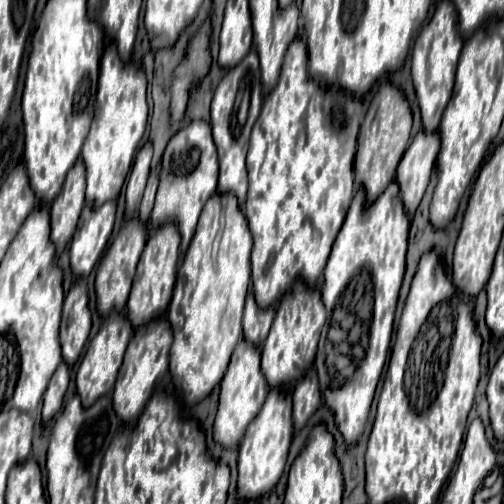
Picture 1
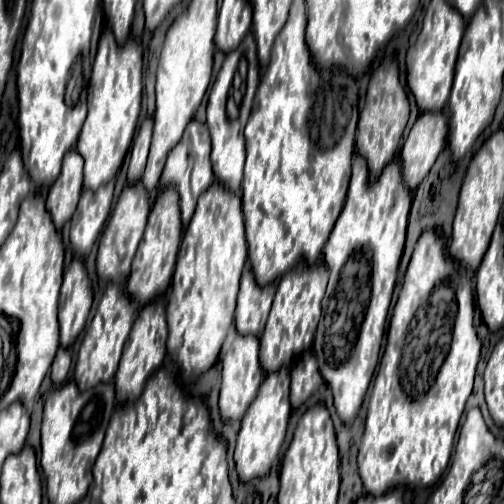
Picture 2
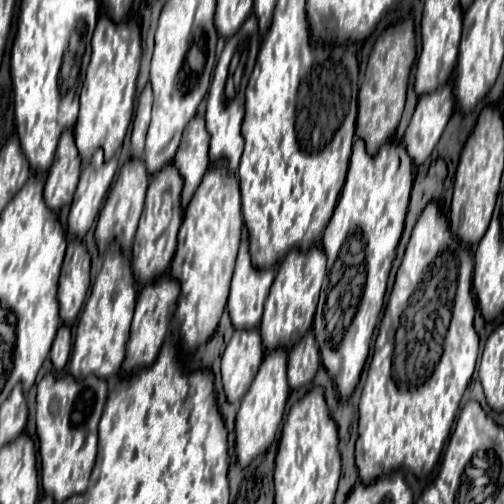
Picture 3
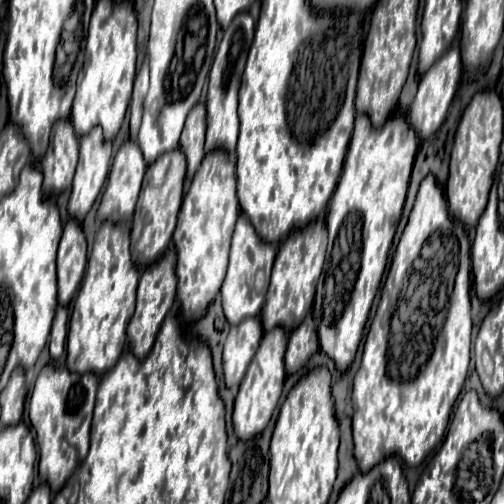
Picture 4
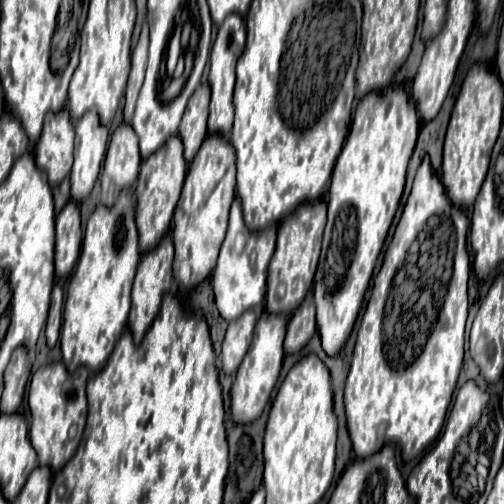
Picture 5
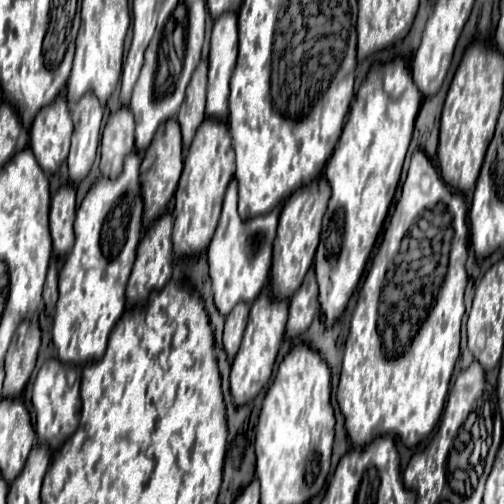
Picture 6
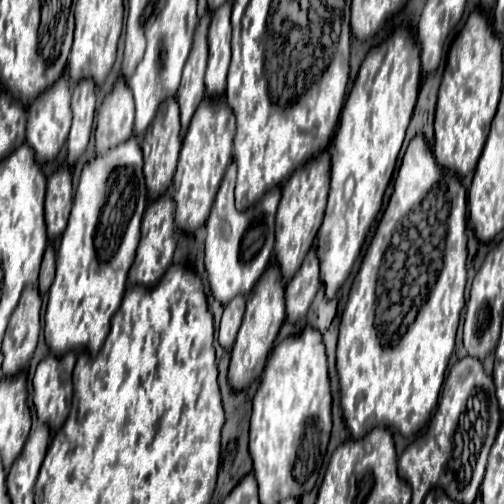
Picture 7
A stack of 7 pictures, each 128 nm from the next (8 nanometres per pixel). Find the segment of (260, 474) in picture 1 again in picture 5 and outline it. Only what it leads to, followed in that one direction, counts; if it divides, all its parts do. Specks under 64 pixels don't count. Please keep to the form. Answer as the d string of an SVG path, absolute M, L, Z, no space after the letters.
M262 312L262 316L258 318L252 344L250 344L250 348L248 348L248 352L246 352L238 372L236 372L232 392L230 392L232 394L232 418L234 418L234 422L248 424L262 414L262 410L270 398L270 392L278 380L280 368L282 368L282 358L284 358L282 342L284 342L286 326L288 326L286 314Z

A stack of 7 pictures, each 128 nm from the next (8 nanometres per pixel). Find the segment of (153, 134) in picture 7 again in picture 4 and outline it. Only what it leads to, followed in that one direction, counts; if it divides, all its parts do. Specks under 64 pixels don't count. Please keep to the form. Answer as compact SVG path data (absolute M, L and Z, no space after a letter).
M180 148L162 154L154 164L148 166L132 226L132 258L136 264L148 266L156 262L156 258L160 258L170 246L170 238L184 196L184 174L186 174L186 158Z

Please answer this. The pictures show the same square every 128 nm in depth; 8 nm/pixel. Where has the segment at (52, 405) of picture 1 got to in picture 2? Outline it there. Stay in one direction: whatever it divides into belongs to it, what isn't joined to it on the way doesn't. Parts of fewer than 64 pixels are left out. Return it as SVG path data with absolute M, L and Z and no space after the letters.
M58 348L56 356L54 356L54 362L52 362L52 382L54 384L62 384L68 376L68 370L70 370L70 350L68 348Z

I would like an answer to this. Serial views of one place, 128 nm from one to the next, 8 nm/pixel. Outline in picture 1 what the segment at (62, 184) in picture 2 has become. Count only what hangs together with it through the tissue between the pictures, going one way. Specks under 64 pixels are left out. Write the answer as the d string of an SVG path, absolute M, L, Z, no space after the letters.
M78 158L76 164L68 170L64 186L50 206L50 216L52 216L50 238L56 244L58 254L64 250L66 242L72 238L76 230L76 222L84 206L84 188L86 188L86 168L84 162Z

